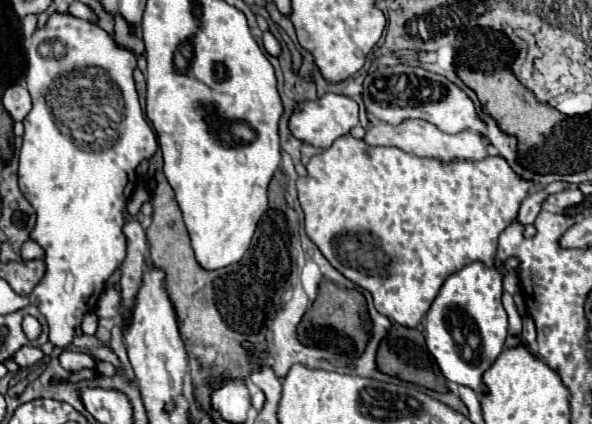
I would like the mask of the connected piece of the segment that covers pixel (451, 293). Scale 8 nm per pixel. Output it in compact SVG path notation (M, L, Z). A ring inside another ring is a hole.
M472 262L446 278L424 316L426 348L436 360L444 380L448 384L472 388L478 398L486 394L482 374L504 350L504 340L508 336L508 314L502 306L502 292L502 270L494 264Z

